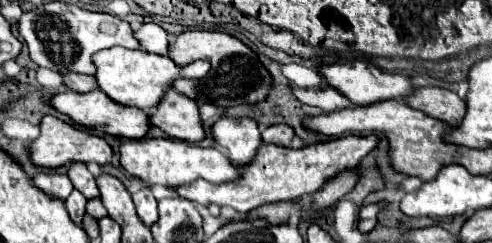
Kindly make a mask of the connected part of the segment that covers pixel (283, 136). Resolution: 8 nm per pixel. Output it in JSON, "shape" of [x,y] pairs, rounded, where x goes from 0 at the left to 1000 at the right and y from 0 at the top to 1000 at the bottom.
{"shape":[[[569,506],[569,514],[545,523],[545,531],[533,547],[533,564],[537,564],[537,588],[557,588],[557,597],[585,605],[585,597],[593,588],[593,572],[598,572],[598,531],[593,531],[589,514]]]}

